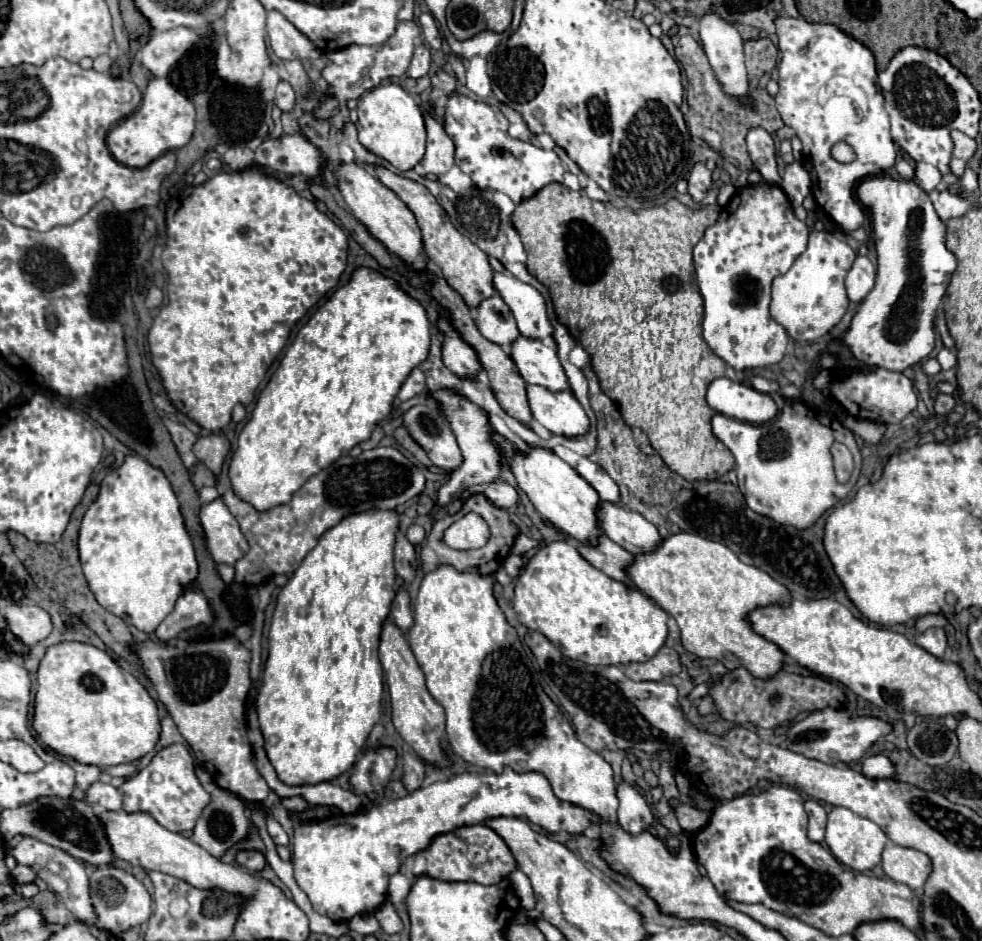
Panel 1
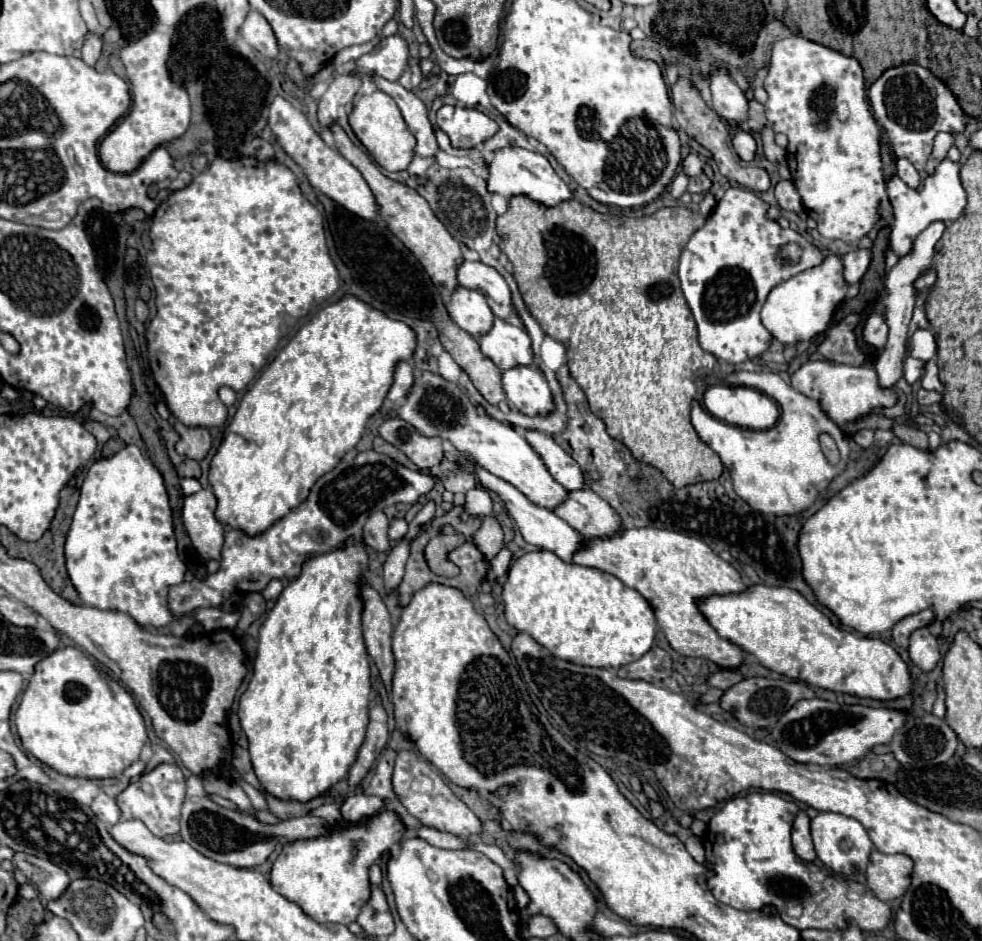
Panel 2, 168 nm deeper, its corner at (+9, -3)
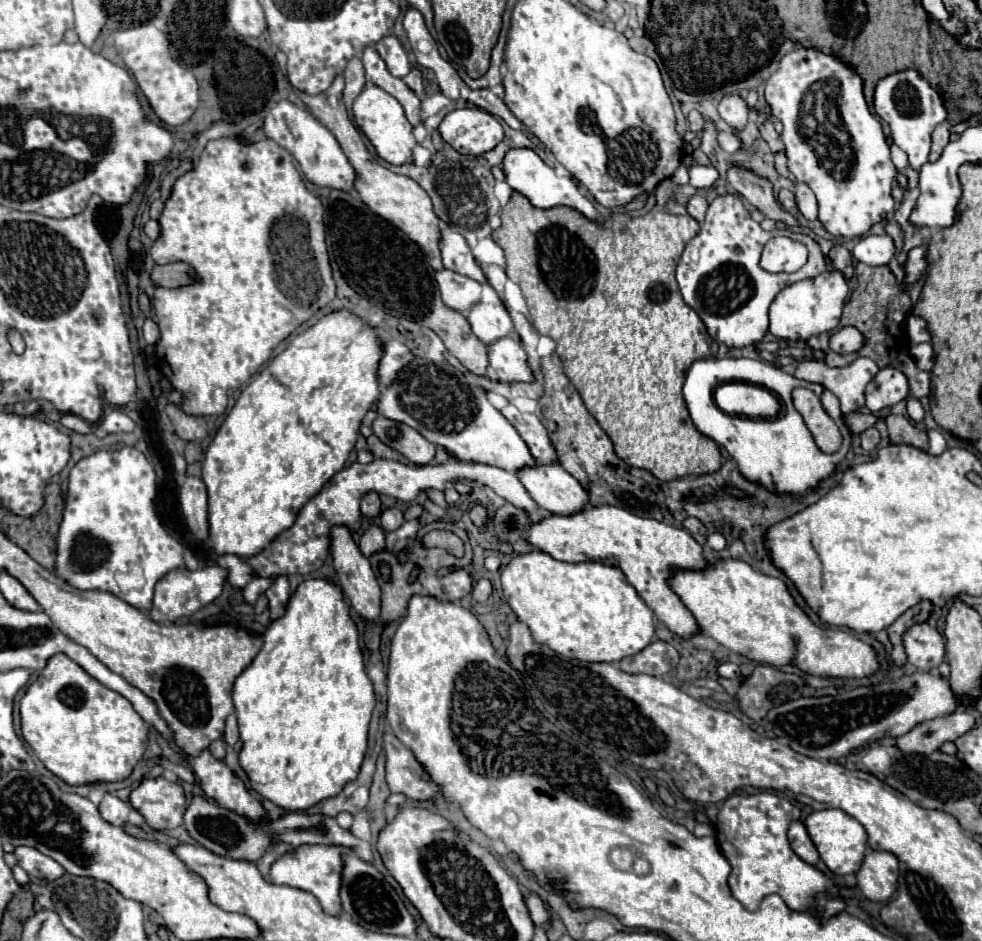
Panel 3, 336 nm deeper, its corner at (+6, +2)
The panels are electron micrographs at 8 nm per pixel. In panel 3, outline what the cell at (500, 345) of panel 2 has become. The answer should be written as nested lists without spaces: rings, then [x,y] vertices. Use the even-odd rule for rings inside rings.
[[[483,284],[481,300],[475,306],[471,306],[471,310],[467,310],[467,320],[471,324],[473,334],[483,344],[491,344],[497,338],[509,336],[509,332],[513,332],[509,312],[489,284]]]

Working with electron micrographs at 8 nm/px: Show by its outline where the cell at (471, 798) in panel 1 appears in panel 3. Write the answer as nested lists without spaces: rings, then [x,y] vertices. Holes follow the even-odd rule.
[[[305,844],[305,846],[299,846],[295,852],[287,852],[287,854],[279,856],[273,862],[273,866],[269,870],[269,882],[307,890],[321,902],[321,906],[327,914],[339,914],[341,912],[341,900],[339,900],[341,870],[343,870],[341,848],[323,846],[323,844],[315,844],[315,846]]]

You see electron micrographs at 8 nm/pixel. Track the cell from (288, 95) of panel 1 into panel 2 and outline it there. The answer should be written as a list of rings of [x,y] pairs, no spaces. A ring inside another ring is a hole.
[[[276,97],[270,105],[268,125],[272,127],[280,147],[302,167],[302,171],[306,173],[306,177],[314,189],[328,195],[332,201],[342,205],[346,211],[352,211],[354,215],[360,215],[362,219],[376,219],[378,217],[378,203],[372,195],[372,189],[368,187],[368,183],[360,175],[360,171],[356,167],[352,167],[338,151],[330,149],[322,141],[322,137],[310,127],[310,123],[302,111],[298,111],[284,97]]]

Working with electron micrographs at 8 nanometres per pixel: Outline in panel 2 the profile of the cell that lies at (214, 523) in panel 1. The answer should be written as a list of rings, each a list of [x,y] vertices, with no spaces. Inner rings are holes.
[[[202,489],[190,497],[184,497],[182,519],[196,551],[206,559],[220,561],[224,545],[224,525],[216,517],[216,497],[210,489]]]

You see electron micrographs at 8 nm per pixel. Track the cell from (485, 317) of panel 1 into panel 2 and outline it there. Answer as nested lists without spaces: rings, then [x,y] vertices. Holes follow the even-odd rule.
[[[458,287],[452,293],[446,309],[452,321],[460,325],[464,331],[468,331],[472,337],[486,335],[492,329],[492,323],[494,323],[492,309],[488,307],[484,295],[480,295],[474,289]]]

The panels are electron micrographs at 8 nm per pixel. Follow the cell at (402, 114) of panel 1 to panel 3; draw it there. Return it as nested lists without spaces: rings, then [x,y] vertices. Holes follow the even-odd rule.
[[[367,86],[363,92],[355,98],[353,102],[353,116],[355,124],[363,130],[363,134],[369,138],[369,142],[375,146],[377,154],[389,162],[389,164],[407,164],[413,158],[413,146],[415,136],[413,136],[413,126],[407,122],[403,106],[385,90],[377,86]]]

